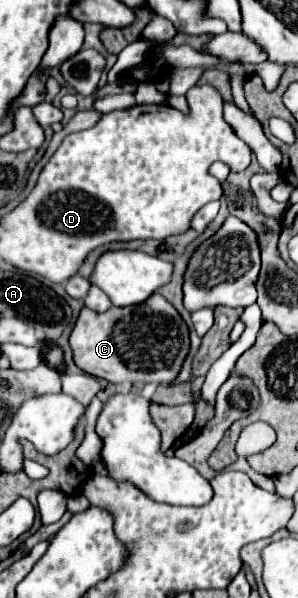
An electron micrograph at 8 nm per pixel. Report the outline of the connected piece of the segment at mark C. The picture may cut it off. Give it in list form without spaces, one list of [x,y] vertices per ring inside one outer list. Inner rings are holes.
[[[157,293],[141,307],[111,307],[105,313],[83,307],[69,343],[75,363],[97,379],[115,385],[141,381],[171,385],[181,373],[183,361],[189,353],[189,327],[177,309]]]

